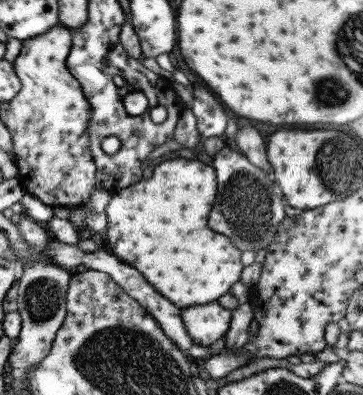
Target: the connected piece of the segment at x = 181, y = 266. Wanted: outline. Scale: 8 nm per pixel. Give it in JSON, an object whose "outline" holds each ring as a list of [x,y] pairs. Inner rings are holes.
{"outline":[[[168,159],[157,164],[149,172],[150,178],[142,178],[124,188],[118,189],[105,206],[106,240],[110,254],[120,262],[136,268],[152,288],[162,294],[166,300],[172,300],[174,306],[186,308],[192,304],[203,305],[220,298],[235,282],[238,282],[243,269],[240,263],[241,252],[234,244],[212,232],[206,226],[206,216],[214,204],[216,179],[214,169],[196,159]]]}

